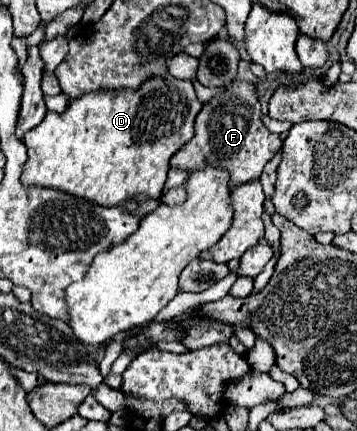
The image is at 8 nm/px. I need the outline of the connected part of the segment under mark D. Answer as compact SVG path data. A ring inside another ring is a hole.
M157 76L147 80L139 90L101 90L89 92L69 104L63 114L47 112L45 120L23 136L29 148L29 164L23 172L23 184L27 188L57 188L81 200L97 206L127 206L127 212L137 212L139 194L159 200L171 156L181 150L189 138L193 138L193 122L203 104L195 96L195 88L189 80L175 80L173 76Z

